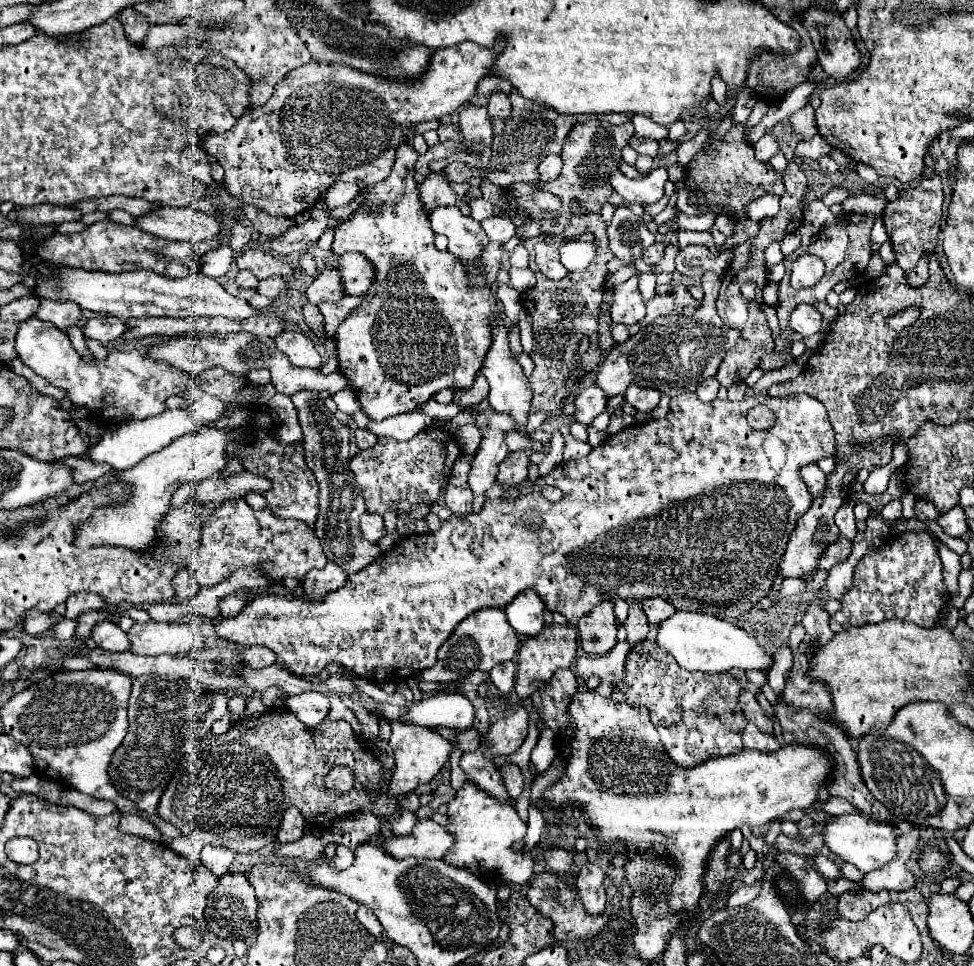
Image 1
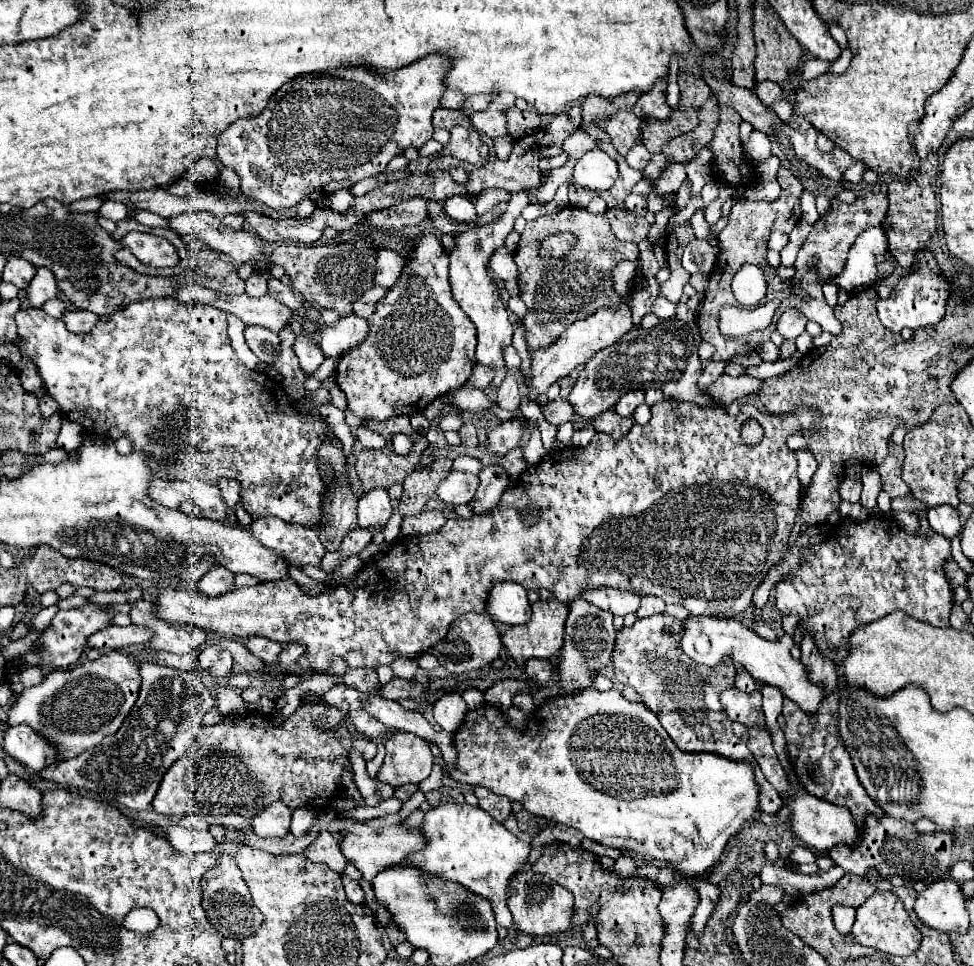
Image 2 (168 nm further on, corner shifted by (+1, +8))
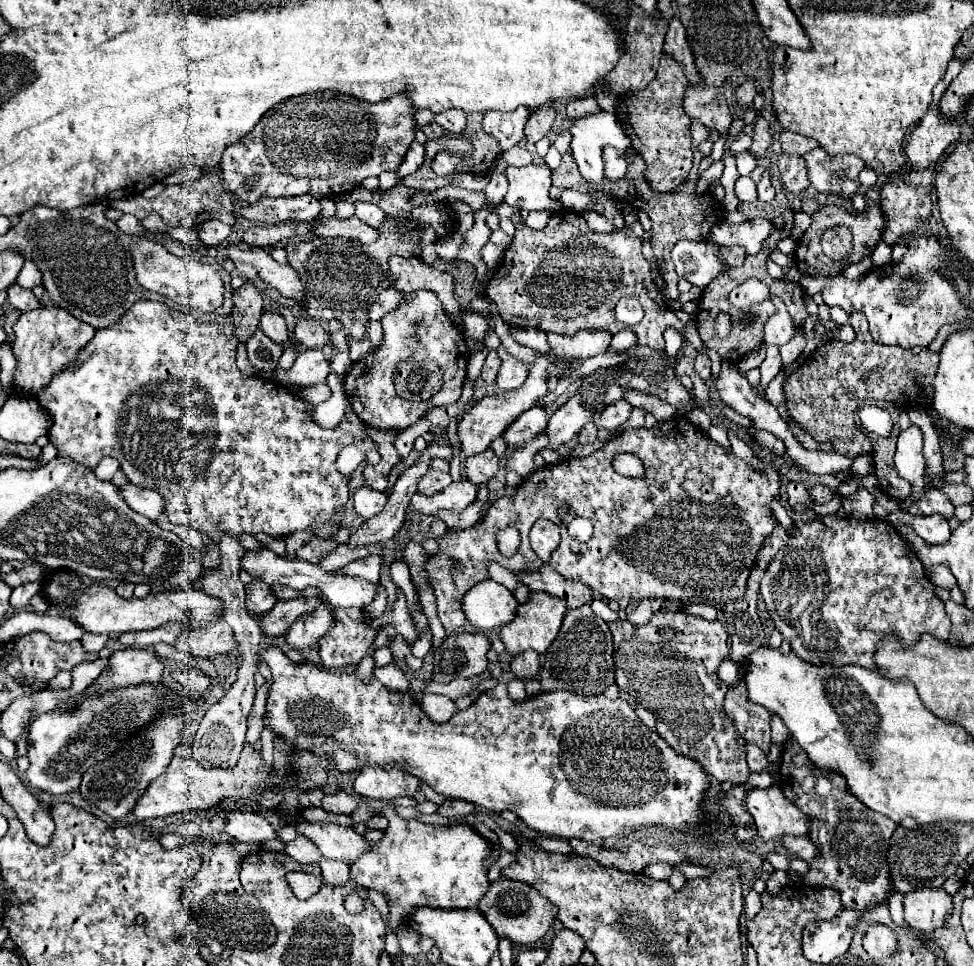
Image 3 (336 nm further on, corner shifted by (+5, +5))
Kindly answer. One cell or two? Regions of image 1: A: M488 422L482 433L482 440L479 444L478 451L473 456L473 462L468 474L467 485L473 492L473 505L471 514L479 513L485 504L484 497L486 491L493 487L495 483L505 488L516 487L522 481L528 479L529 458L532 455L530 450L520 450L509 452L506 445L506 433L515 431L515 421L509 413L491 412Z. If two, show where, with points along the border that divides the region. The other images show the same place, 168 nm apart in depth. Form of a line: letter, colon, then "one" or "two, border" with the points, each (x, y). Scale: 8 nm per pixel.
A: two, border (509, 452), (497, 465), (495, 482)

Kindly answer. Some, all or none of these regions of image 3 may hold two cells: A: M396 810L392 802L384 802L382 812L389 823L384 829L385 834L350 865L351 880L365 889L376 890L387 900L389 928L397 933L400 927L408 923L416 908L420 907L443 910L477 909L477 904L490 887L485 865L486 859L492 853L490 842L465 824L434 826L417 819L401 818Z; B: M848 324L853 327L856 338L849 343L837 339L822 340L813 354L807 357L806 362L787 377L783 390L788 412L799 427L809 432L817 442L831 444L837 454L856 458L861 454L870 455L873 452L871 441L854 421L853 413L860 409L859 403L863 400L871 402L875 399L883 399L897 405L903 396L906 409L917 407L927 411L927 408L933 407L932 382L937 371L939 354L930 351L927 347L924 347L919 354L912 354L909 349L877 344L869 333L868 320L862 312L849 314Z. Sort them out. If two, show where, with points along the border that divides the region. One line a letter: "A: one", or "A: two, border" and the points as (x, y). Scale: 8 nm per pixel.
A: one
B: one

